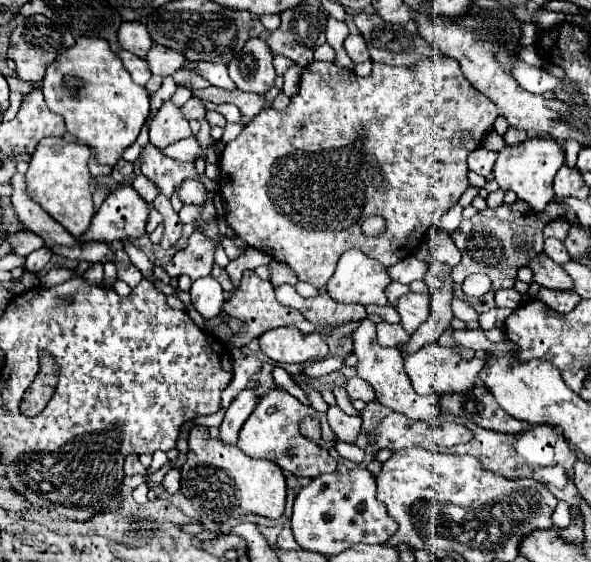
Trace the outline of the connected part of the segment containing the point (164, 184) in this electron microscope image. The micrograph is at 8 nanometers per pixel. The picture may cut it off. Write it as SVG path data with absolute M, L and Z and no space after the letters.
M147 144L139 156L141 156L141 172L159 186L161 194L172 196L173 188L185 178L198 179L207 191L214 193L219 191L219 184L210 180L205 174L199 174L193 162L187 162L187 164L175 162L167 158L161 150L157 150L153 144Z

